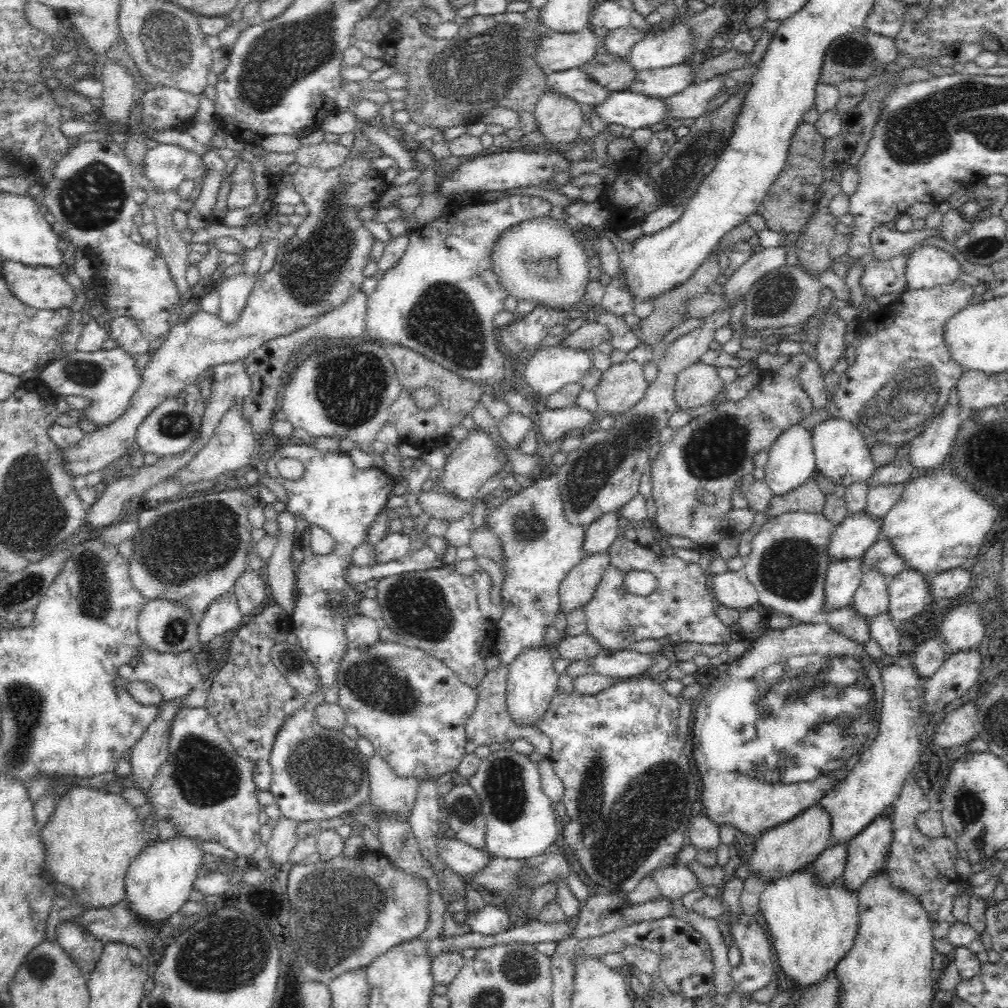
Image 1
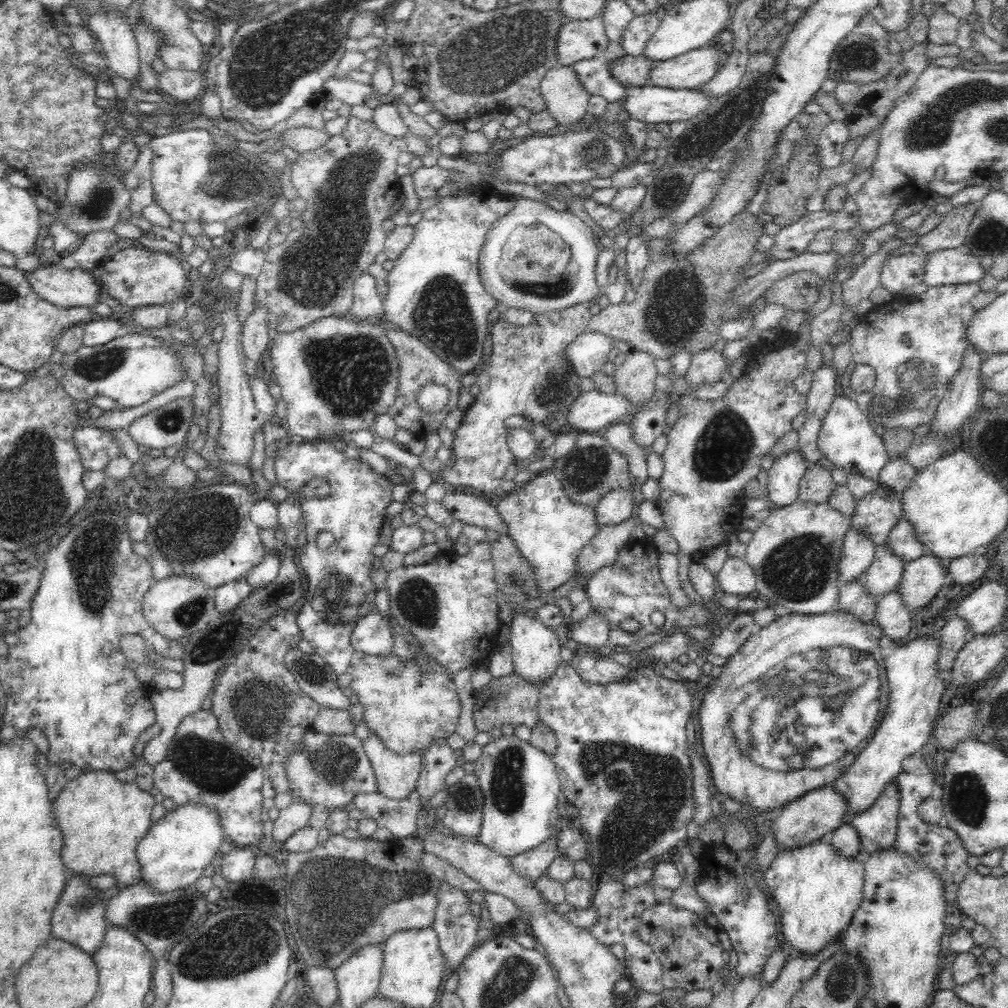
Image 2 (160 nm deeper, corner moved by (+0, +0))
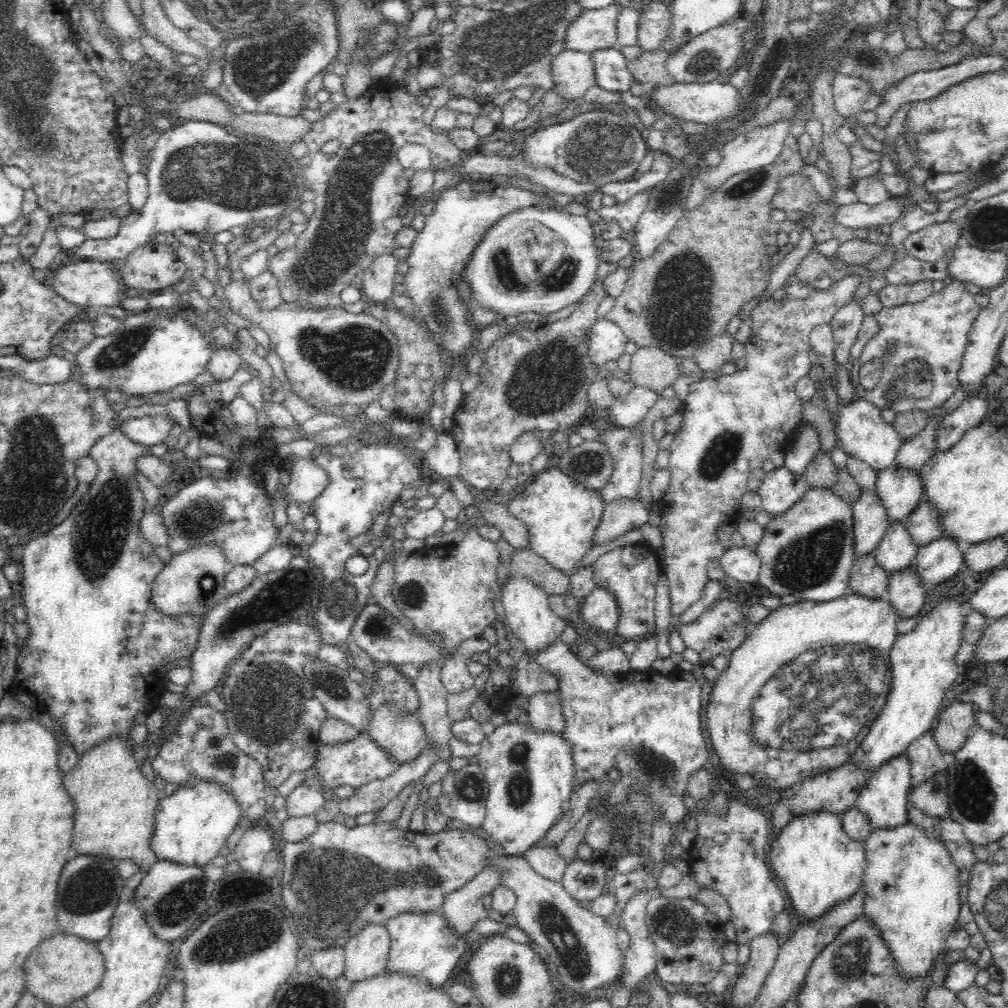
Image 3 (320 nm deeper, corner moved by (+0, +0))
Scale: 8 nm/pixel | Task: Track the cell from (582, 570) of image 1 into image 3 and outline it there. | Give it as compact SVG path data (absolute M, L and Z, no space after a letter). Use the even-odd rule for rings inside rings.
M637 496L616 498L604 505L600 524L596 527L593 541L602 544L622 536L630 529L638 528L648 522L648 509Z

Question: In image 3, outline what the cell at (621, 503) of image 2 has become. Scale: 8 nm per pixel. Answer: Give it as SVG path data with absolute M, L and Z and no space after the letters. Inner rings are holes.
M642 422L624 429L608 430L608 432L604 432L604 434L586 425L576 426L574 428L584 440L598 440L600 443L606 445L611 454L613 473L610 477L610 482L599 490L605 504L620 497L634 498L636 494L638 494L638 488L640 488L640 480L642 478L642 448L644 445L643 428L641 424Z

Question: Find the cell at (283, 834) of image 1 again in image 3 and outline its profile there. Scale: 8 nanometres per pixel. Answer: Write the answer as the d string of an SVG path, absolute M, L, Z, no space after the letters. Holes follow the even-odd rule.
M299 778L299 783L285 798L287 816L308 816L308 814L315 814L315 812L318 812L324 806L326 798L327 795L323 789L307 785L306 781Z

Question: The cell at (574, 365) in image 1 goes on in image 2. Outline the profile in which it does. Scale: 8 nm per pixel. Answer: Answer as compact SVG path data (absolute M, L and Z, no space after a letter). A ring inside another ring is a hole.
M585 330L566 349L566 356L578 376L586 378L600 371L615 354L615 339L603 332Z

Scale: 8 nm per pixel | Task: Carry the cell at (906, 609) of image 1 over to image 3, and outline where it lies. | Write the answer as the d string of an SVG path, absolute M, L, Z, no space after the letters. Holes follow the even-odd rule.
M942 534L919 547L914 563L925 588L932 590L937 584L963 570L965 560L957 540Z

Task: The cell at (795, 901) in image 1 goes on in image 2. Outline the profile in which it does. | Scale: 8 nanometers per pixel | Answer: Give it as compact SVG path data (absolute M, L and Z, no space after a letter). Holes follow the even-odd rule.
M822 836L808 844L800 844L796 848L779 848L776 858L766 868L764 880L768 886L771 900L776 902L780 917L779 930L784 938L789 940L790 946L798 952L818 952L820 948L828 946L834 936L847 929L850 920L862 900L865 866L862 859L854 856L840 854L831 843L830 836Z

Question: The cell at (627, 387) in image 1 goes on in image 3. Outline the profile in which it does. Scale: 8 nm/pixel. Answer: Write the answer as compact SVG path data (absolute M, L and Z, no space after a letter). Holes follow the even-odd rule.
M656 346L638 347L632 355L629 369L632 383L661 393L684 376L676 359L676 356Z

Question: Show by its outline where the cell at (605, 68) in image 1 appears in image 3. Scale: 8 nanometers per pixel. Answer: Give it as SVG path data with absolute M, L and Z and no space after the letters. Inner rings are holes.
M662 49L644 51L637 59L627 61L634 80L647 86L657 86L667 74L667 60L671 55Z

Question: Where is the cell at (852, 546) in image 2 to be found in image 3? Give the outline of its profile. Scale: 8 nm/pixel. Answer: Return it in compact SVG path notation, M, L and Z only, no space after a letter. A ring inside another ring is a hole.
M875 488L870 489L869 491L866 489L862 489L860 492L860 496L858 500L853 504L853 517L854 517L854 533L855 533L855 553L856 556L862 556L862 554L868 554L868 552L872 552L875 548L880 544L880 540L884 536L886 532L886 528L890 522L889 516L887 515L887 510L883 507L881 500L875 493Z

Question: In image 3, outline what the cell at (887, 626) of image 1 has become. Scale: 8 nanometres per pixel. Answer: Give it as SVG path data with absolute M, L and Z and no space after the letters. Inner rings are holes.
M915 563L889 576L889 601L900 619L914 617L924 604L928 588L916 572Z

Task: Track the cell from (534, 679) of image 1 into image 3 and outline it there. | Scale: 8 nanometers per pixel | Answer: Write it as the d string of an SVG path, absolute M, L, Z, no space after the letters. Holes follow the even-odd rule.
M523 574L508 576L503 580L499 589L499 598L505 608L508 627L520 639L526 648L526 657L533 657L535 651L546 649L552 642L561 640L561 634L565 629L564 618L557 616L549 605L549 594L544 592L534 580L530 580Z

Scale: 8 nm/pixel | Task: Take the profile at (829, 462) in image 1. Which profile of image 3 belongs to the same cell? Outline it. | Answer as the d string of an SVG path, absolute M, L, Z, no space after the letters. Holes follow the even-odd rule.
M857 397L847 404L841 404L838 409L835 438L849 456L857 456L860 460L866 461L866 464L876 471L884 470L895 464L904 440L892 423L885 422L880 408L869 400Z

